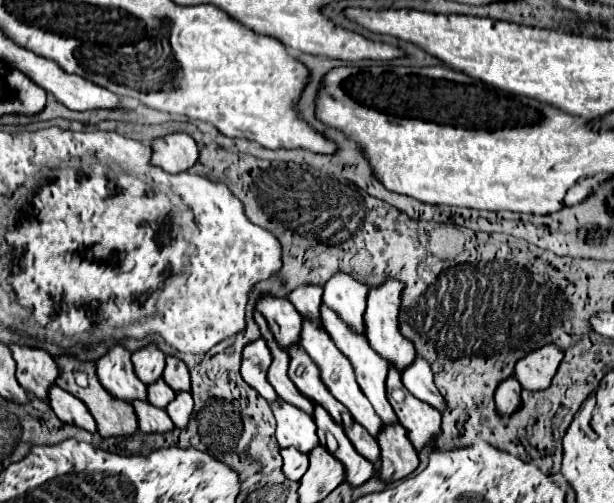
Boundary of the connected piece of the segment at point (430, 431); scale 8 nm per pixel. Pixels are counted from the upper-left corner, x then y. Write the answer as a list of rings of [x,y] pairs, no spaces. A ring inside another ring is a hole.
[[[390,365],[386,389],[388,401],[394,407],[400,425],[408,429],[408,439],[412,441],[416,451],[420,451],[432,441],[434,435],[440,433],[440,411],[410,395],[408,389],[404,389],[400,371],[394,365]]]

